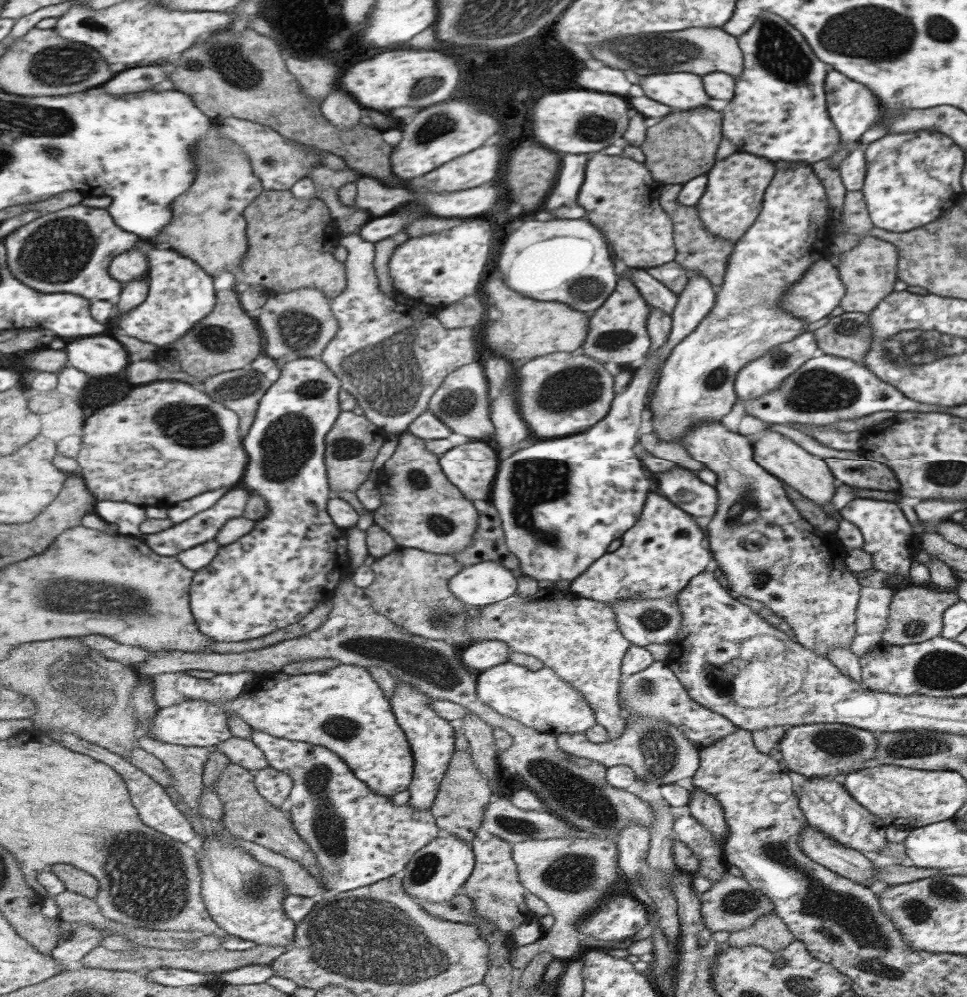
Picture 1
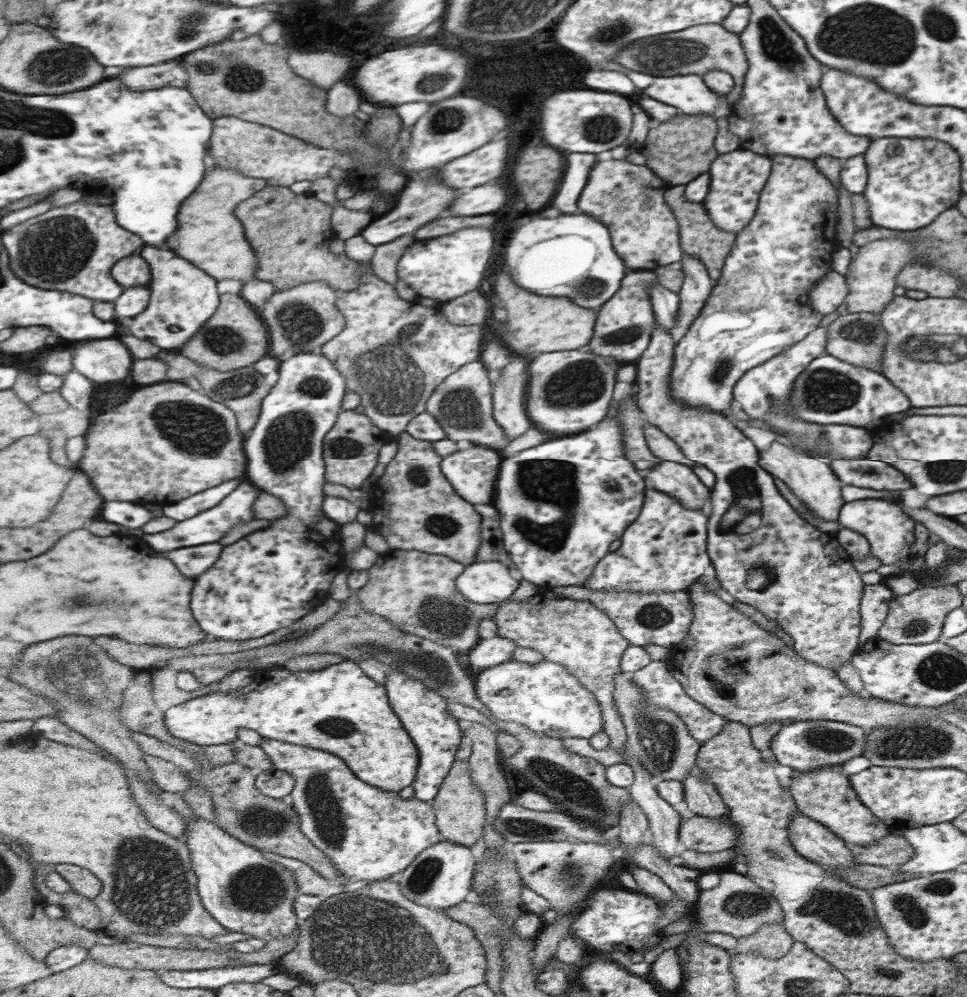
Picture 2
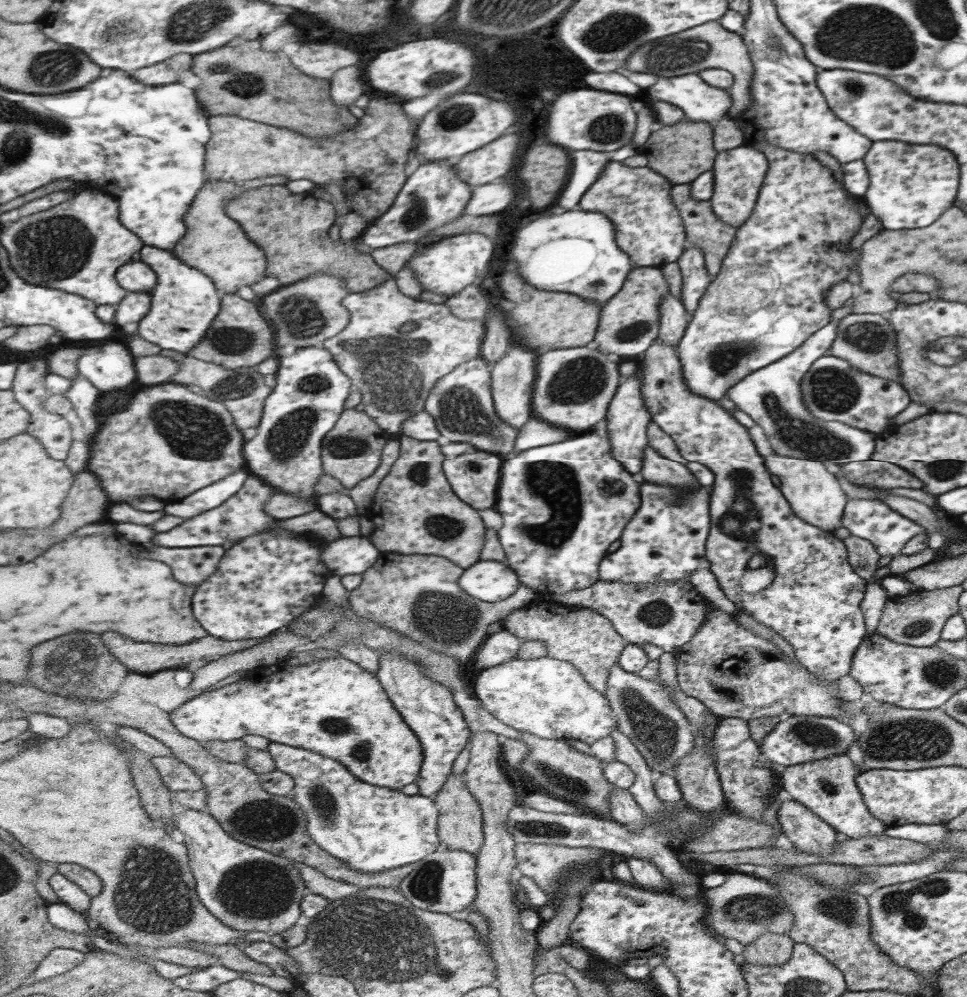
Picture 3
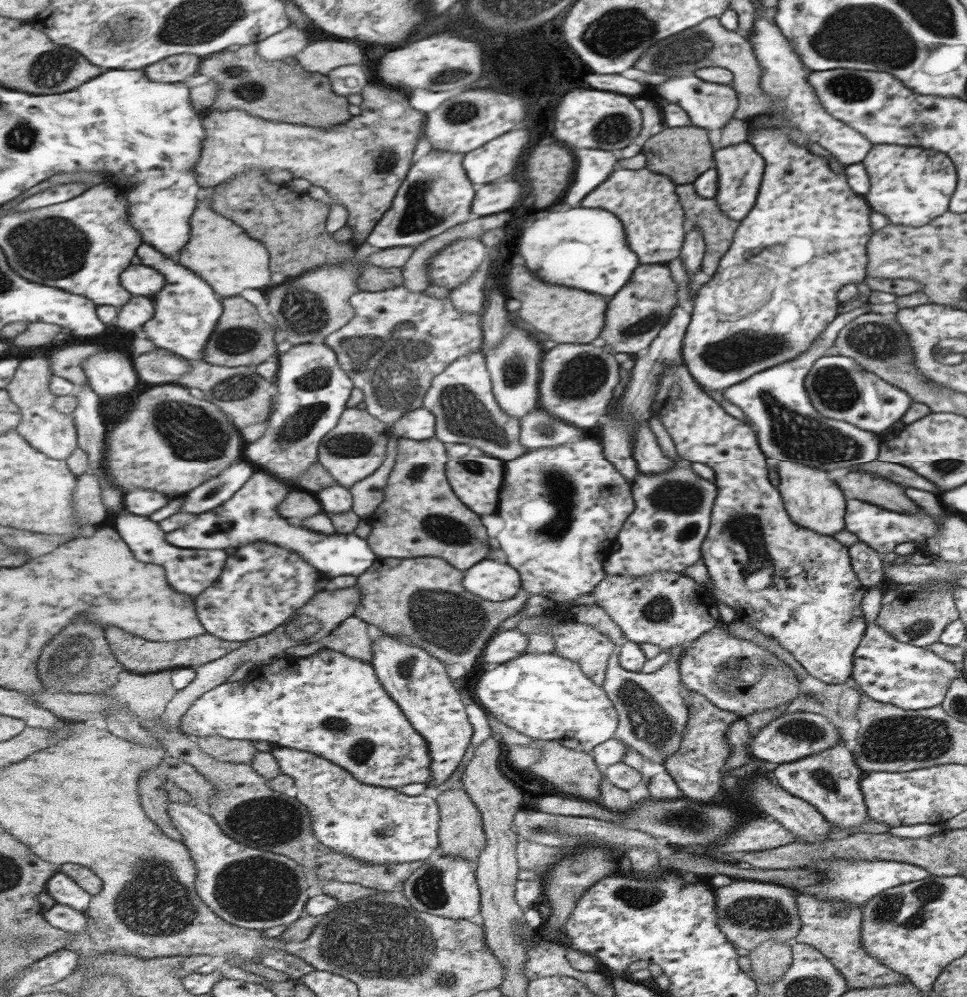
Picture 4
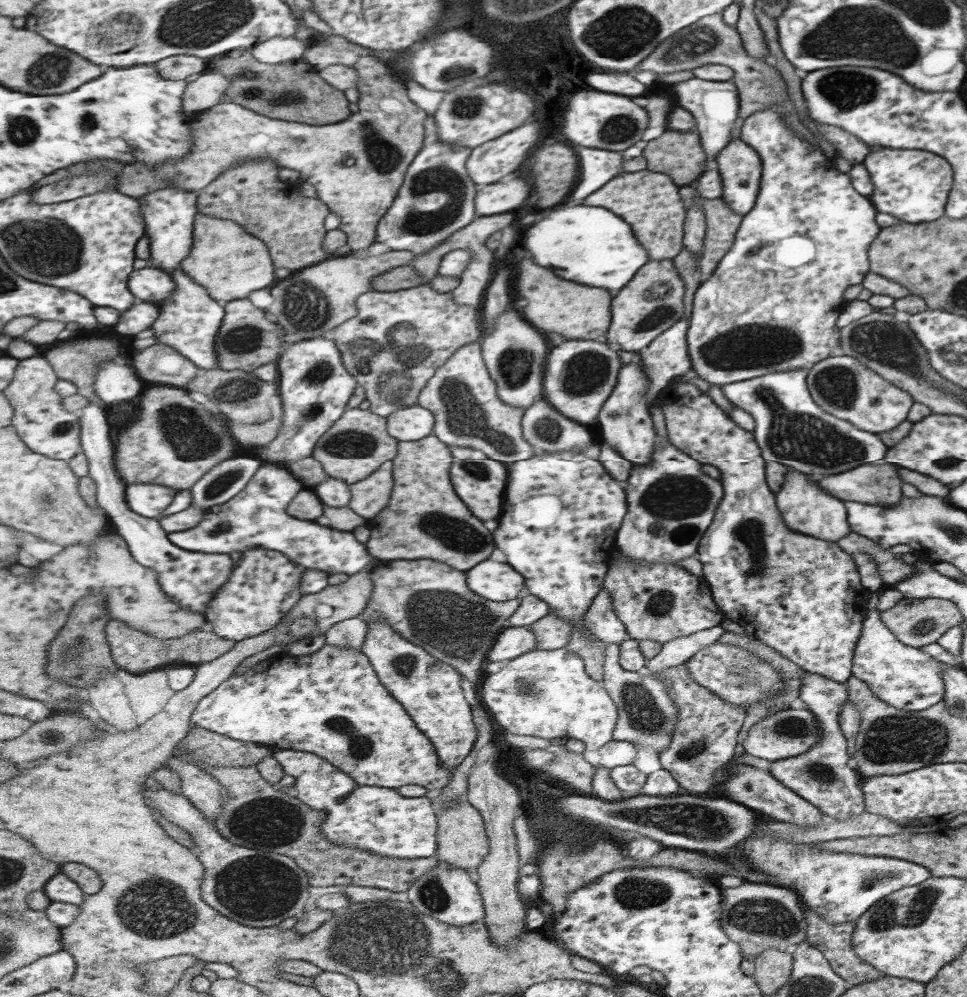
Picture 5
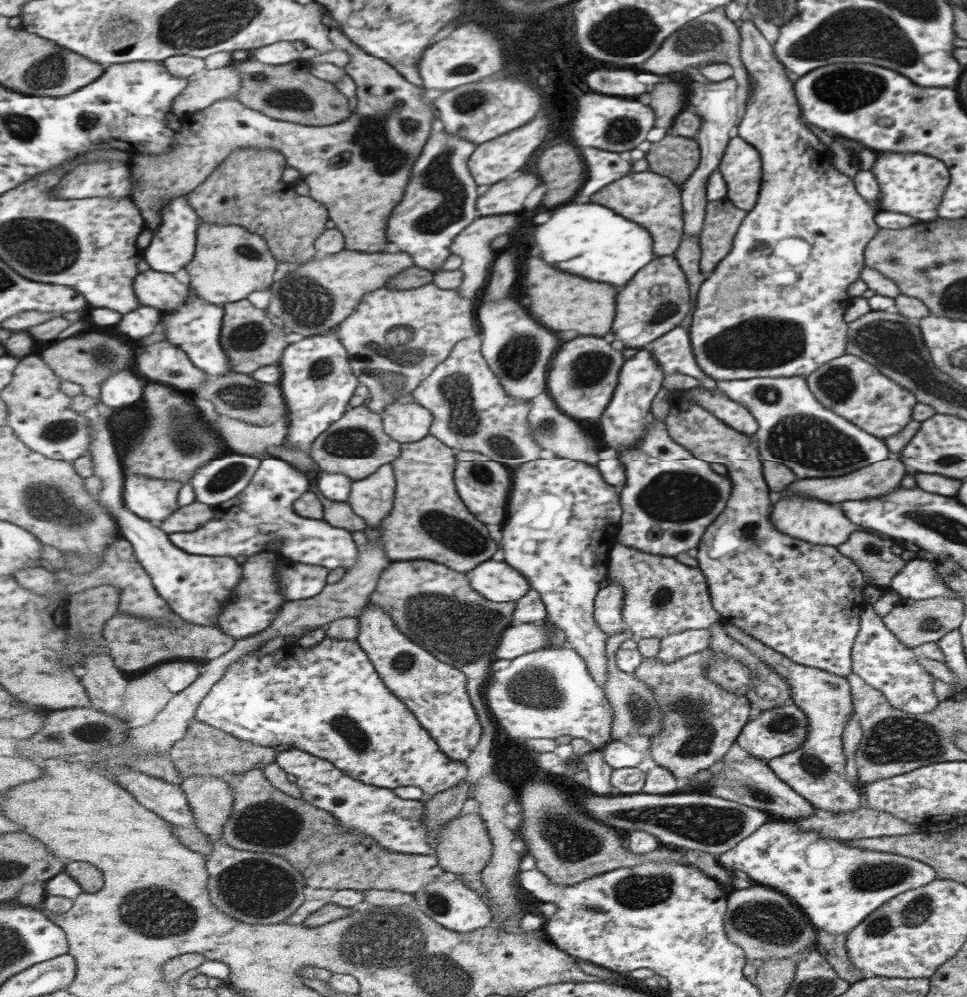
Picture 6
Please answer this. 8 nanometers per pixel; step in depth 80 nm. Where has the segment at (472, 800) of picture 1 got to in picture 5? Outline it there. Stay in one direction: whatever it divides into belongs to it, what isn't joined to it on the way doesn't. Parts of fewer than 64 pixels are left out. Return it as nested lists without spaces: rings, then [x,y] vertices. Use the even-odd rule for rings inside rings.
[[[464,799],[460,800],[456,806],[448,806],[439,810],[438,815],[438,860],[458,866],[459,868],[477,868],[478,864],[485,858],[487,852],[487,838],[483,832],[483,822],[481,822],[478,809],[467,806]]]

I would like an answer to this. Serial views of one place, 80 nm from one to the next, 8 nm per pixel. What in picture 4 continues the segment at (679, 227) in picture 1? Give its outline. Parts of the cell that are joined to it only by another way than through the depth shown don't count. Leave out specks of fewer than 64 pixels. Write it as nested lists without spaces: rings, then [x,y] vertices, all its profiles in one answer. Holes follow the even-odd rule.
[[[692,184],[675,186],[677,202],[679,202],[685,224],[699,227],[704,240],[704,255],[700,270],[712,275],[717,268],[719,259],[730,247],[735,229],[740,221],[733,220],[717,208],[713,199],[699,198]]]

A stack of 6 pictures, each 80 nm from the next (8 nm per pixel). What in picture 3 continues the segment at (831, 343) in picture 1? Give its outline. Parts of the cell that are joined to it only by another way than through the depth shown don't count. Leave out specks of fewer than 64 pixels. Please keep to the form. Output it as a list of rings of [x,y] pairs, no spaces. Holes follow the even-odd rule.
[[[851,314],[838,320],[837,338],[827,354],[842,358],[860,371],[886,378],[895,383],[900,380],[895,348],[896,332],[885,315]]]

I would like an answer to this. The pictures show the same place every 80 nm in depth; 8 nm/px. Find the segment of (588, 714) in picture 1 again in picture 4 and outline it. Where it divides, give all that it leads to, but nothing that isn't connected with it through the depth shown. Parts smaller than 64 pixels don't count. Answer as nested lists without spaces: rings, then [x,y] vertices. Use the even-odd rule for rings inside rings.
[[[527,652],[517,658],[498,664],[491,670],[482,670],[473,684],[473,699],[486,712],[493,715],[501,724],[508,726],[532,739],[562,740],[575,738],[579,749],[585,753],[593,751],[594,762],[600,769],[611,766],[626,755],[626,745],[613,738],[618,726],[618,715],[612,700],[587,677],[575,661],[559,656],[557,653]]]

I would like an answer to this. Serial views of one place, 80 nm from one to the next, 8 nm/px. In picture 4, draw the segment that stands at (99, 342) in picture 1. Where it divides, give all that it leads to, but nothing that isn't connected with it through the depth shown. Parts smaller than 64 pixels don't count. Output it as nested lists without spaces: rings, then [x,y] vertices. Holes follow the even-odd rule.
[[[107,350],[87,360],[84,367],[92,389],[101,398],[115,398],[133,392],[139,376],[129,356],[119,350]]]

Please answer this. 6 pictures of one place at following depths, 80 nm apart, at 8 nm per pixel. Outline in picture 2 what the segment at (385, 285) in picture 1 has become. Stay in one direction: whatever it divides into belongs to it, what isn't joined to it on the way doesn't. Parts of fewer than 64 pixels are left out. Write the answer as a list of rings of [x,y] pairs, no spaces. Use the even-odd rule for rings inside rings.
[[[409,236],[395,239],[394,242],[375,246],[375,254],[369,260],[372,273],[385,283],[396,284],[398,275],[398,264],[410,246],[416,243],[416,239]]]

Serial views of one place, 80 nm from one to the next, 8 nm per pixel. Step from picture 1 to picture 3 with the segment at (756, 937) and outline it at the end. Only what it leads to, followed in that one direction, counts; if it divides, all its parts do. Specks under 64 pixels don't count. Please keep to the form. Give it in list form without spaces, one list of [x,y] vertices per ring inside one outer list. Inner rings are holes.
[[[763,932],[753,943],[744,945],[744,962],[779,966],[790,957],[793,943],[787,934]]]

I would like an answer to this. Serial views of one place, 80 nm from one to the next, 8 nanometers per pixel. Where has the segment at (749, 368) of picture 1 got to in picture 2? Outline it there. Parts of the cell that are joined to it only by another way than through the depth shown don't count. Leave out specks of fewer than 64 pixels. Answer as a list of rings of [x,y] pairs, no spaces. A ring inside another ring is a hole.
[[[817,327],[806,338],[791,345],[787,351],[772,356],[759,366],[750,368],[734,384],[733,400],[740,404],[742,412],[745,412],[749,419],[763,420],[777,434],[776,440],[790,445],[805,456],[816,458],[825,456],[829,457],[829,460],[864,458],[872,447],[868,429],[842,424],[815,424],[794,417],[786,411],[786,402],[792,394],[794,380],[814,359],[824,353],[827,342],[828,328]]]

